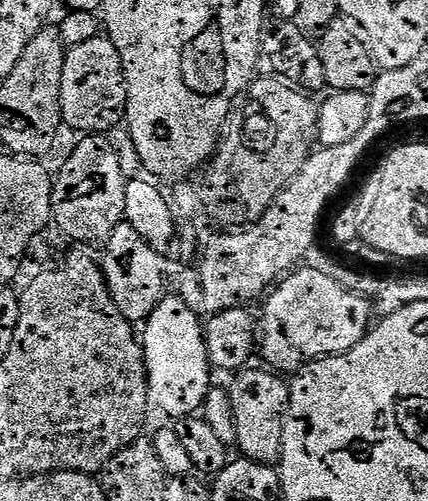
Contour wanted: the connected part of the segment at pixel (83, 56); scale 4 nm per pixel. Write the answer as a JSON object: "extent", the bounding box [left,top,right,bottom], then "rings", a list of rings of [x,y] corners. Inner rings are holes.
{"extent":[61,36,127,135],"rings":[[[98,36],[67,50],[65,68],[61,72],[62,125],[80,130],[80,135],[106,135],[124,121],[127,112],[127,81],[123,75],[121,56],[106,36]]]}

